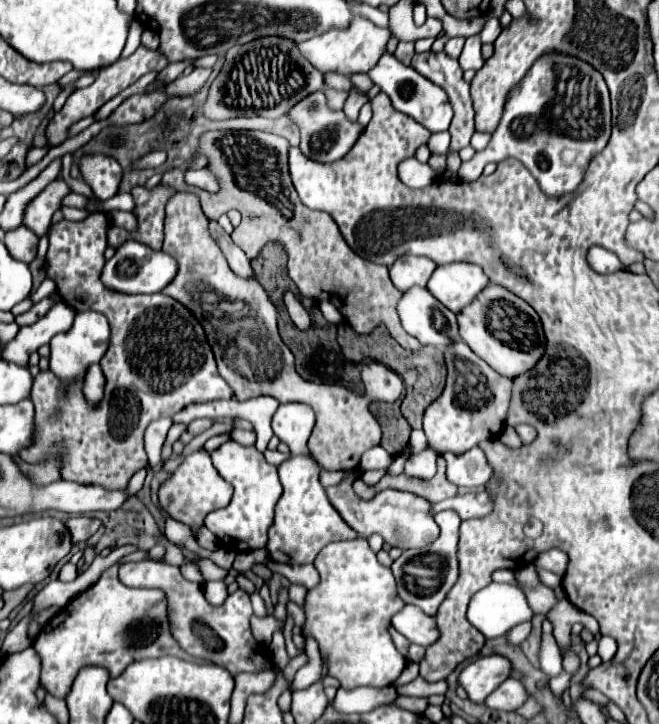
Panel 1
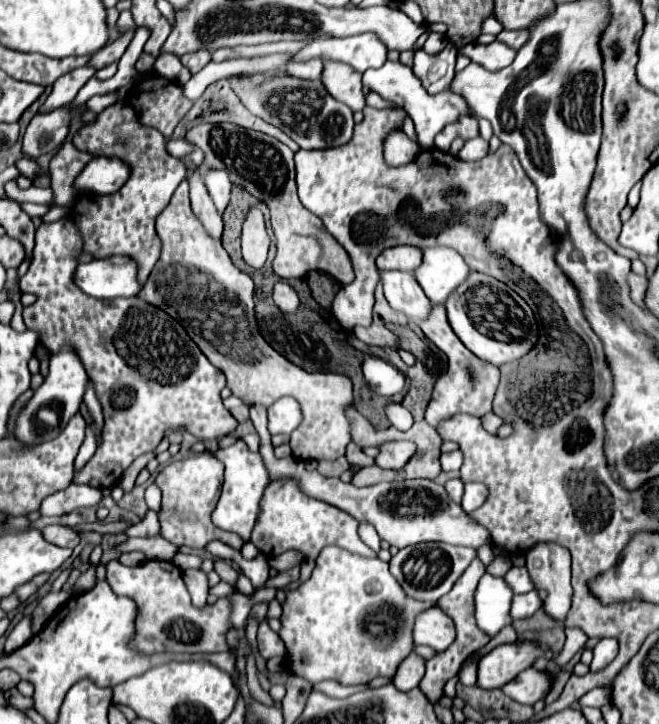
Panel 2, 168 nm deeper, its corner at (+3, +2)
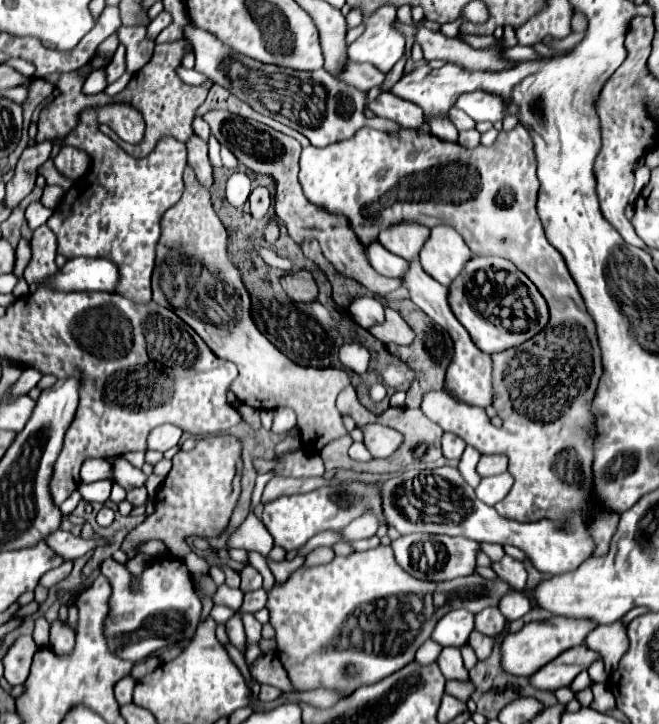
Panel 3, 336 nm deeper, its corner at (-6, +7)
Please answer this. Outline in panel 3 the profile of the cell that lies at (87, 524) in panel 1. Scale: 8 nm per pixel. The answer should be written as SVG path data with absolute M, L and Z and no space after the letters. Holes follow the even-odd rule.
M58 529L54 535L50 535L46 539L46 543L50 545L50 549L54 549L64 561L68 559L78 559L82 557L86 551L94 549L98 545L98 541L84 541L82 537L76 537L72 533L66 533L62 529Z

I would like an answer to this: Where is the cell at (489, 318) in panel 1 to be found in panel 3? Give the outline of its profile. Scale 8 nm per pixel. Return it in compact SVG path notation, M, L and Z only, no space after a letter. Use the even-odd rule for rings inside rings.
M474 255L448 293L450 309L466 325L474 345L486 353L498 353L528 341L548 323L548 305L536 285L508 259Z

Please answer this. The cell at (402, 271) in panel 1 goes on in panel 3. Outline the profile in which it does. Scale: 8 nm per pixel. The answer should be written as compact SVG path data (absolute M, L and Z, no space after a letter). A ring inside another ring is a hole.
M402 221L382 229L382 233L378 235L378 241L394 255L400 255L406 261L410 261L410 257L416 257L418 251L422 249L426 235L430 235L428 227L412 221Z

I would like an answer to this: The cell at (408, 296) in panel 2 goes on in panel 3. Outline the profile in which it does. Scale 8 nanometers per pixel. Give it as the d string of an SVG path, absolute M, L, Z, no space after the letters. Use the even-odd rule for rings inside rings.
M378 239L370 241L370 243L364 247L364 251L366 251L366 257L368 257L370 265L372 265L378 273L382 273L382 275L386 275L386 277L398 277L398 279L402 279L402 273L406 271L406 265L408 265L406 259L402 259L402 257L390 253L388 249L384 249L384 247L378 243Z

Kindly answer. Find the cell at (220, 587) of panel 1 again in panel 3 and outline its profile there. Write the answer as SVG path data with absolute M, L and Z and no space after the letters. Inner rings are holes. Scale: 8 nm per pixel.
M214 605L212 613L210 613L210 617L212 617L216 623L226 623L232 615L234 615L234 611L228 609L228 607L224 607L224 605Z

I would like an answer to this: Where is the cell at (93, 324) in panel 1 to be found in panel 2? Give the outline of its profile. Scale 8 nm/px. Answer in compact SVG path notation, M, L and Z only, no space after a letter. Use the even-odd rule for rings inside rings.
M71 344L61 346L59 352L51 354L49 374L45 376L43 384L35 390L35 396L29 400L29 404L19 414L15 438L19 438L25 444L41 444L41 442L53 440L67 426L67 422L79 412L87 384L89 384L89 376L83 368L83 362L75 346Z

